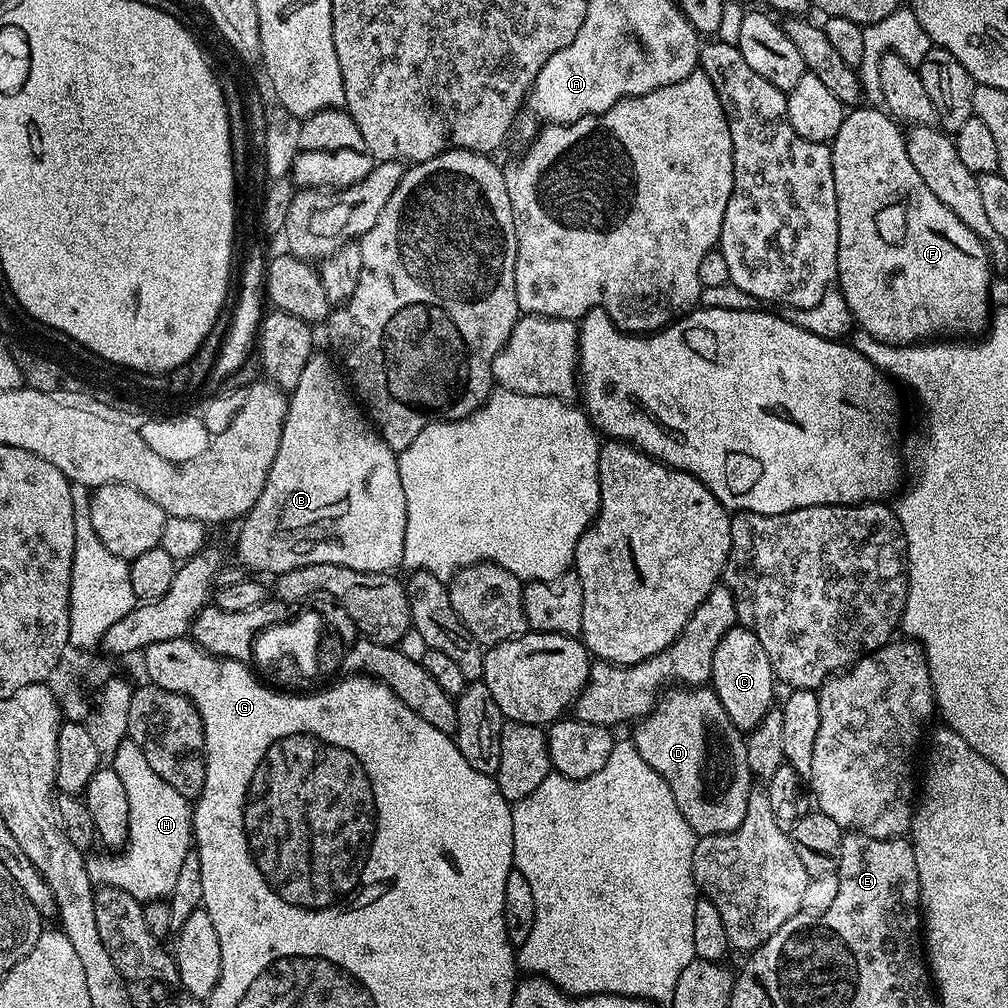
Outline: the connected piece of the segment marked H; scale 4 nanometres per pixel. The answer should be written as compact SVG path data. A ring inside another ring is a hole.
M121 739L116 752L110 757L110 767L118 774L118 778L122 778L122 786L130 802L128 842L119 854L104 854L108 856L91 861L90 875L93 881L110 888L126 890L126 894L141 902L171 897L171 892L184 872L184 863L188 856L190 860L194 848L193 805L189 797L178 794L174 786L162 782L162 778L150 770L146 754L138 750L133 740Z

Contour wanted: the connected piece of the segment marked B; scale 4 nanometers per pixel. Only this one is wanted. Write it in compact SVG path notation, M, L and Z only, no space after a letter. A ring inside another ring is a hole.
M316 350L306 362L296 388L290 392L278 454L260 500L243 517L236 552L241 562L256 572L279 574L311 564L337 564L359 572L392 572L403 565L406 494L402 494L397 453L370 423L333 360Z

